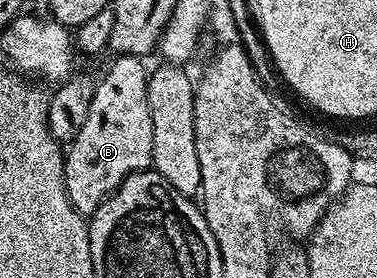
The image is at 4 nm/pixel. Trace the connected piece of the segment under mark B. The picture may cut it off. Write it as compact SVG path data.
M135 55L113 58L108 72L99 76L86 125L67 148L64 184L72 207L79 215L91 217L127 175L152 167L150 105L146 101L149 72Z

